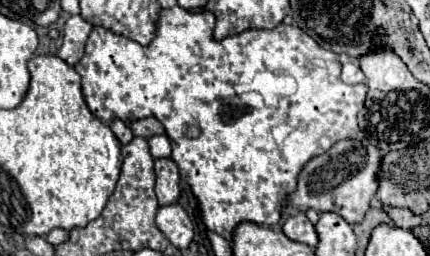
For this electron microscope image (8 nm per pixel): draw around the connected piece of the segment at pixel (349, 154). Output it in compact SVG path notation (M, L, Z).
M354 139L338 141L330 151L310 159L298 177L298 189L290 195L290 205L306 211L334 211L350 225L364 219L370 209L372 197L378 191L378 171L382 167L382 151L372 143L360 143Z

